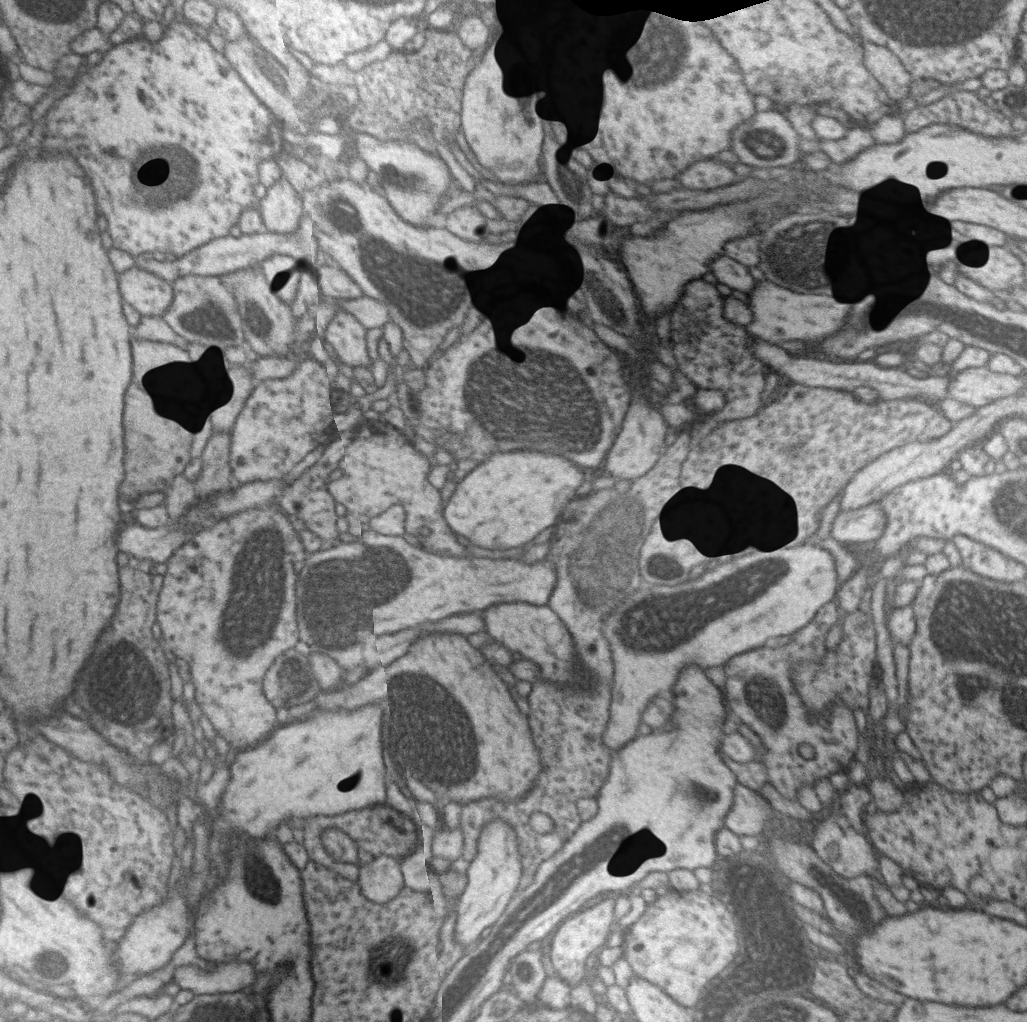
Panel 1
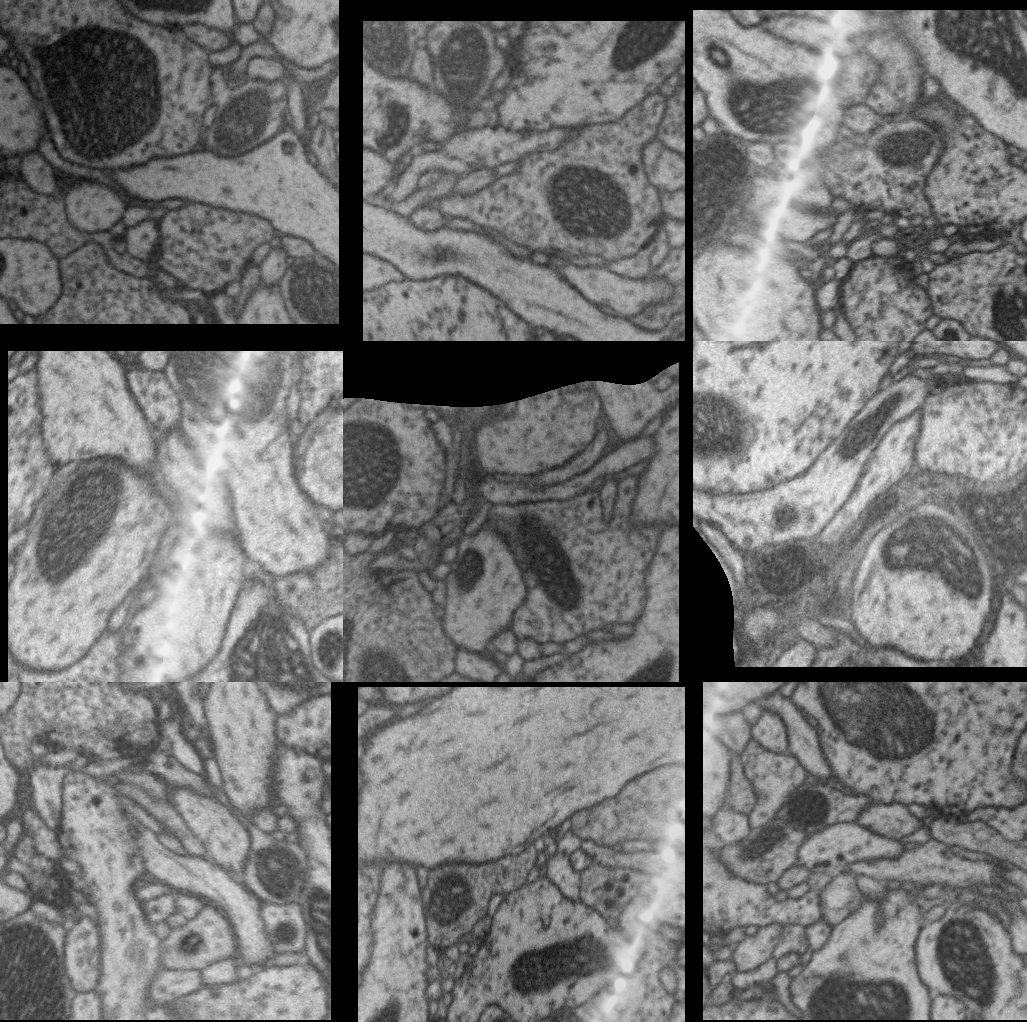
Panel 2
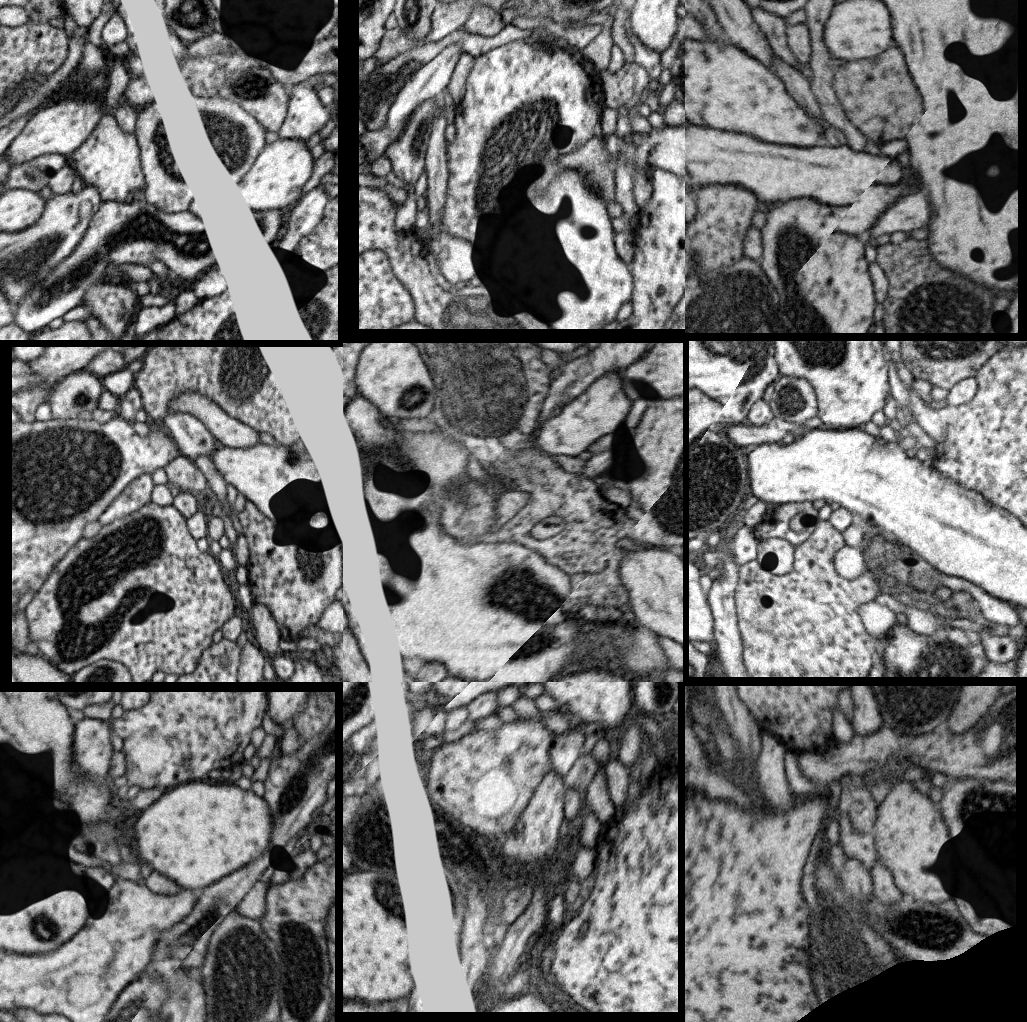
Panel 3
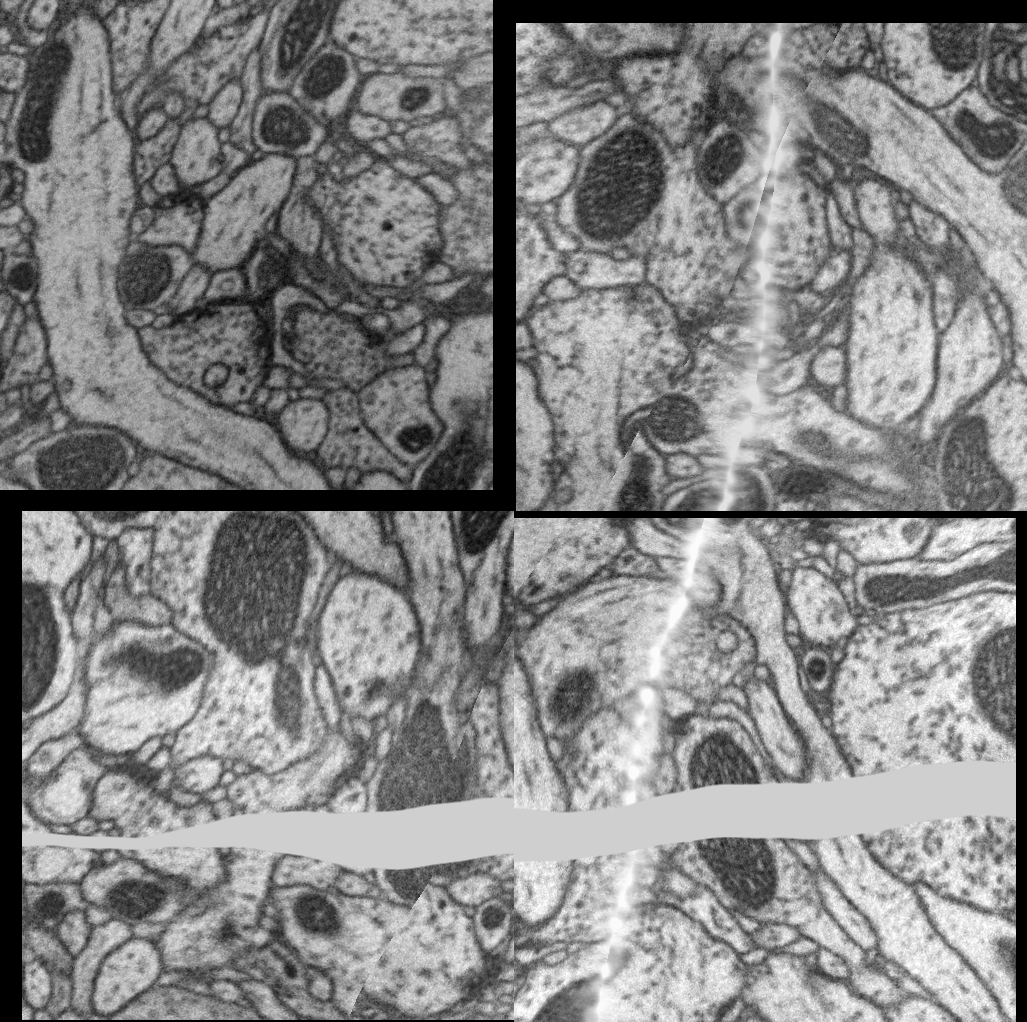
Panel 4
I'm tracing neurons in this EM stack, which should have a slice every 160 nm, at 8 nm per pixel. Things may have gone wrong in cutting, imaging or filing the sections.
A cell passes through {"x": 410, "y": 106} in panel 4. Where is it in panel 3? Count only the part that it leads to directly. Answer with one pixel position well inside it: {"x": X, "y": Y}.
{"x": 79, "y": 392}

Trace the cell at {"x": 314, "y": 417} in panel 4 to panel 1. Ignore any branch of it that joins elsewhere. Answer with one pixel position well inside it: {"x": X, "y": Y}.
{"x": 638, "y": 449}

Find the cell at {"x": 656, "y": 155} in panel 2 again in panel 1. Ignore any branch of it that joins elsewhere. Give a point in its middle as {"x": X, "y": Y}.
{"x": 382, "y": 880}

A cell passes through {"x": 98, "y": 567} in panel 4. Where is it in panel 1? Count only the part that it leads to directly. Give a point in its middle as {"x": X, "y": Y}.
{"x": 470, "y": 225}

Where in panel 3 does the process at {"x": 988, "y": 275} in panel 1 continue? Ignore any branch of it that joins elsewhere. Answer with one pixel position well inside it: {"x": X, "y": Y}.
{"x": 12, "y": 211}

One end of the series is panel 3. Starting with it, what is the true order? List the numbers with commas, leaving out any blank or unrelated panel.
3, 1, 2, 4

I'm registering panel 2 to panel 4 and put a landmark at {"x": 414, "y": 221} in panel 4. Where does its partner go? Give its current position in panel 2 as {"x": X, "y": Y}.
{"x": 93, "y": 837}

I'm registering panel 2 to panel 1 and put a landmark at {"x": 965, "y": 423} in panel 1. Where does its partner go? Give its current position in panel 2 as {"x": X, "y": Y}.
{"x": 188, "y": 867}

